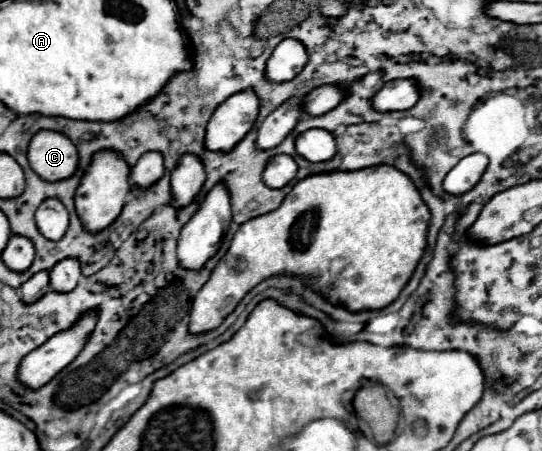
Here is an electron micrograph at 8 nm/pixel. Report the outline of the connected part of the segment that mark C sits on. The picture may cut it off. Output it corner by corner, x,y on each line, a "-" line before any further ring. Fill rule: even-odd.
39,131
29,143
29,165
45,181
61,181
77,169
77,149
57,131

